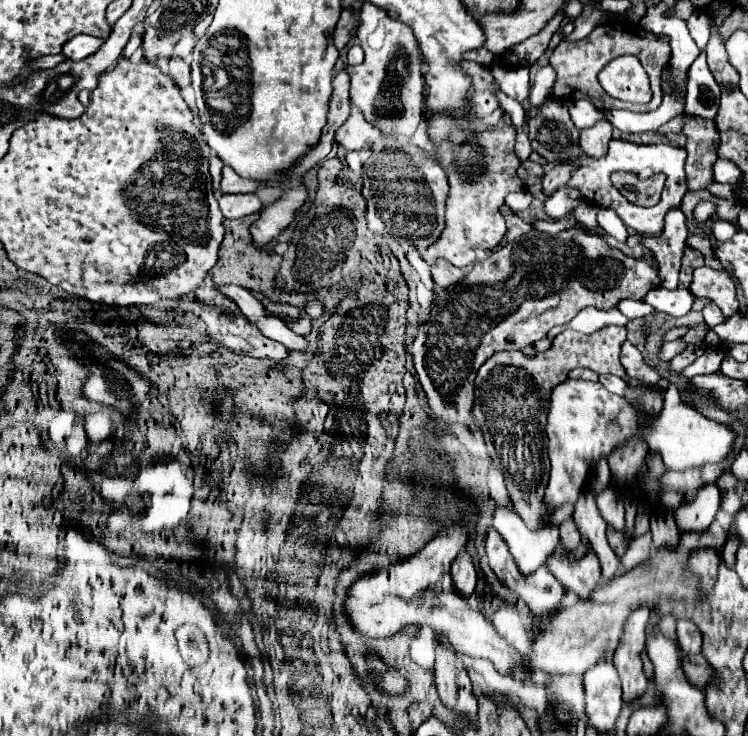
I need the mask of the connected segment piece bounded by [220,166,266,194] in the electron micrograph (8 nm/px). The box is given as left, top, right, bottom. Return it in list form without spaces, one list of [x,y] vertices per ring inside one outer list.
[[[224,166],[222,170],[222,184],[220,184],[220,192],[256,192],[260,188],[264,188],[266,184],[260,184],[256,180],[248,180],[242,178],[240,174],[236,174],[230,166]]]

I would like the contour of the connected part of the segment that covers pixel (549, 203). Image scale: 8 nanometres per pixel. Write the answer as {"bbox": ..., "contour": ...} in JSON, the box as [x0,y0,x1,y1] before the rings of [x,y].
{"bbox":[542,188,582,220],"contour":[[[560,188],[560,190],[556,190],[556,192],[544,202],[542,210],[544,210],[544,214],[546,214],[548,220],[558,220],[558,218],[562,218],[566,212],[574,210],[580,202],[582,202],[582,196],[580,196],[578,190],[574,190],[574,188]]]}

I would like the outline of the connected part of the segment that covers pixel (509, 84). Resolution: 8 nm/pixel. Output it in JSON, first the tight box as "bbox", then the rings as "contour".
{"bbox":[490,66,530,104],"contour":[[[493,66],[490,67],[490,72],[506,96],[518,100],[520,104],[526,102],[526,98],[530,96],[530,72],[528,68],[519,68],[510,72],[510,70],[504,70],[500,66]]]}

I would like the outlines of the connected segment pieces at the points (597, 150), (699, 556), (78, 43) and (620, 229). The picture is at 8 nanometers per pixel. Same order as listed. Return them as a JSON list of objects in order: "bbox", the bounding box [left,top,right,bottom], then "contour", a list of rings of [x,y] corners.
[{"bbox":[580,120,612,158],"contour":[[[598,120],[590,128],[580,130],[580,148],[590,158],[600,158],[608,152],[608,142],[612,140],[612,124],[608,120]]]},{"bbox":[688,548,720,592],"contour":[[[702,548],[702,550],[696,550],[696,552],[690,554],[688,564],[702,578],[702,590],[710,592],[714,582],[716,582],[720,556],[714,550],[710,550],[710,548]]]},{"bbox":[62,34,104,60],"contour":[[[80,34],[80,36],[74,36],[62,50],[62,54],[70,60],[82,60],[82,58],[88,58],[90,54],[94,54],[100,46],[104,44],[104,38],[96,38],[96,36],[86,36],[86,34]]]},{"bbox":[597,207,629,243],"contour":[[[601,207],[597,214],[597,222],[607,234],[615,237],[620,242],[625,243],[629,237],[626,226],[612,209]]]}]

